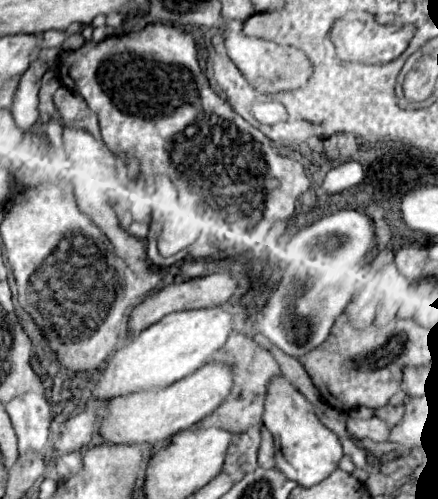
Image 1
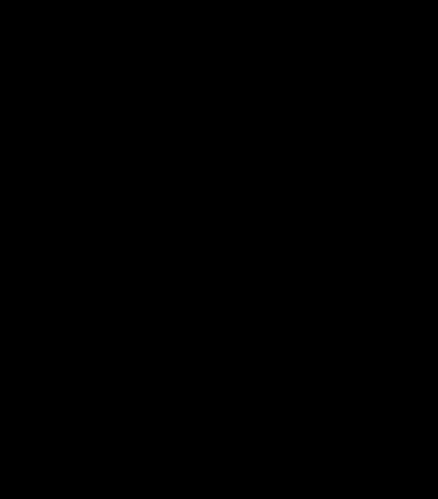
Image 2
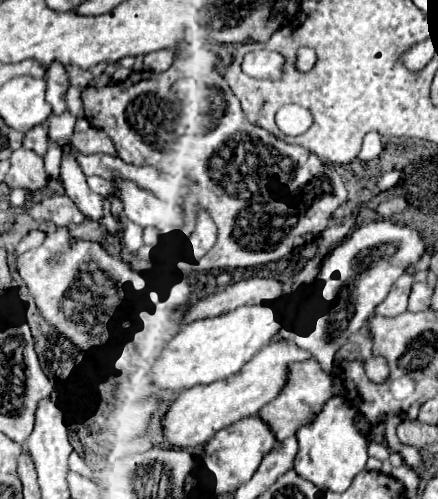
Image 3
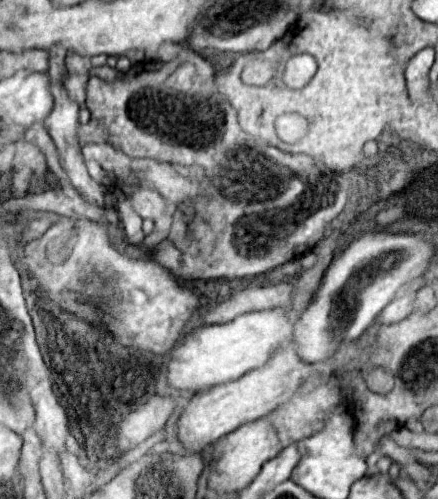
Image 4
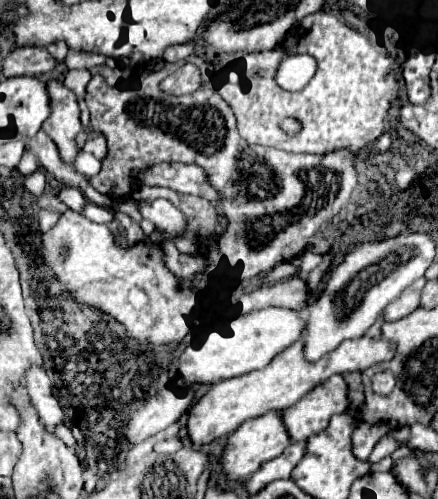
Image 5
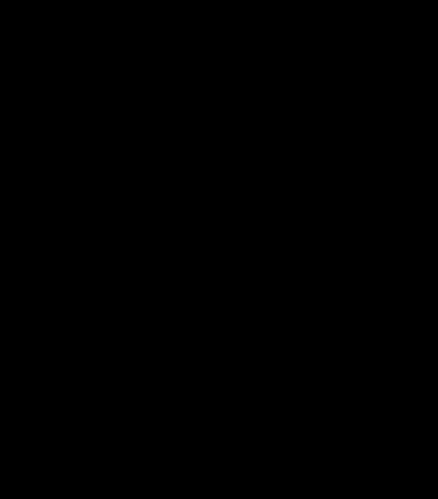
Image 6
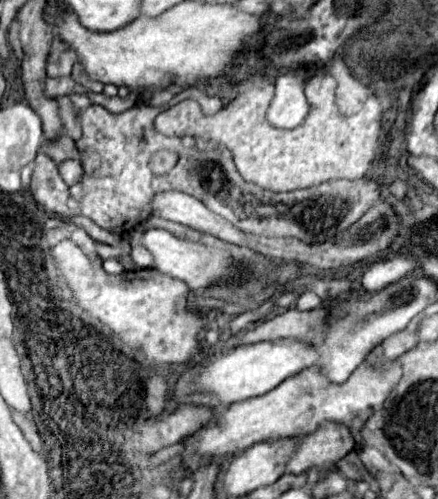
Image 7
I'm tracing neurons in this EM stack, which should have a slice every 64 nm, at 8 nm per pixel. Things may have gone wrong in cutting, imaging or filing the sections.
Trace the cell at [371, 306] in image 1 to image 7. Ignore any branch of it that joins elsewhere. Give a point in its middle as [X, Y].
[395, 346]

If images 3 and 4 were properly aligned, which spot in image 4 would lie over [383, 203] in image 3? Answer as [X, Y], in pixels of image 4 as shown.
[381, 212]

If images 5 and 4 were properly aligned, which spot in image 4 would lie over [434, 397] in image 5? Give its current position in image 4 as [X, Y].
[434, 397]

